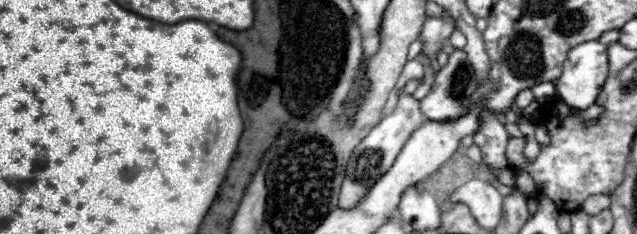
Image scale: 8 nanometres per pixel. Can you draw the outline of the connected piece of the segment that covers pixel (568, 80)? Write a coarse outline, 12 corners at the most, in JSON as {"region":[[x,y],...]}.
{"region":[[582,42],[568,52],[558,96],[586,110],[608,76],[606,46]]}

